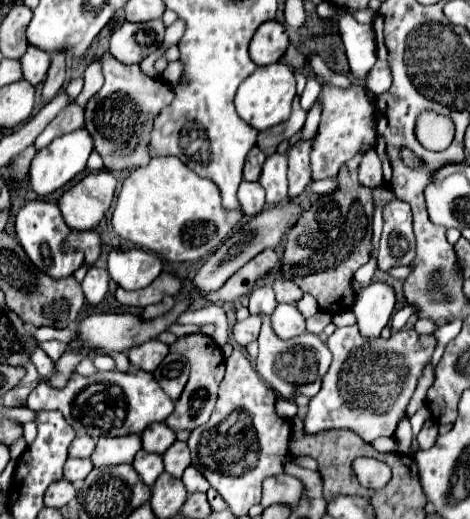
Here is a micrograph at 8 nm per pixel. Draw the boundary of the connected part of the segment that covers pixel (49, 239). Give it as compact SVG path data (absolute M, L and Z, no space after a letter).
M28 201L16 215L16 239L24 247L24 253L32 261L32 265L38 271L44 271L52 279L64 279L68 275L74 275L82 265L84 257L82 253L62 253L60 243L70 233L70 227L64 223L60 209L46 201Z

